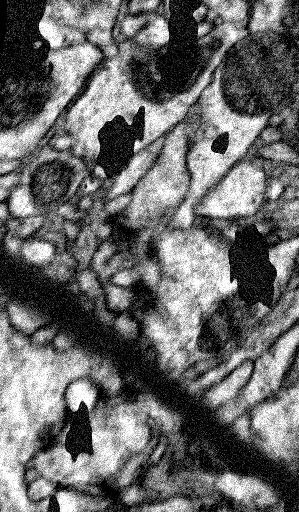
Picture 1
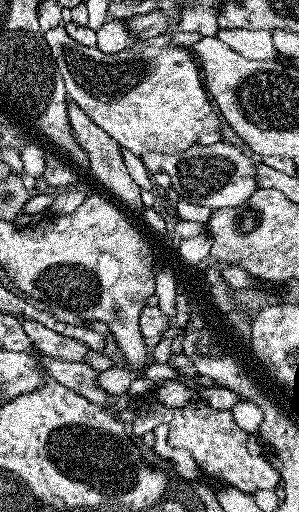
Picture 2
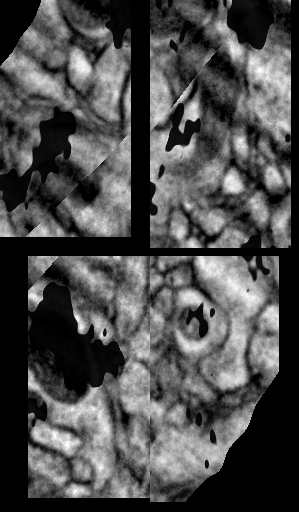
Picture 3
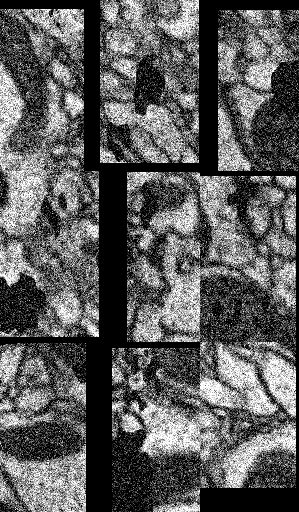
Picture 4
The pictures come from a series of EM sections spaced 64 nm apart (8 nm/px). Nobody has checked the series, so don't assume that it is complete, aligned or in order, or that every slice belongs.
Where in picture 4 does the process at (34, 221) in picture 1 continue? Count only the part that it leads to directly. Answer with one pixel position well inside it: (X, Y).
(147, 242)

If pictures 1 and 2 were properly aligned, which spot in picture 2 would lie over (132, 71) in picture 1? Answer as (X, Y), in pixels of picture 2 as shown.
(136, 74)

